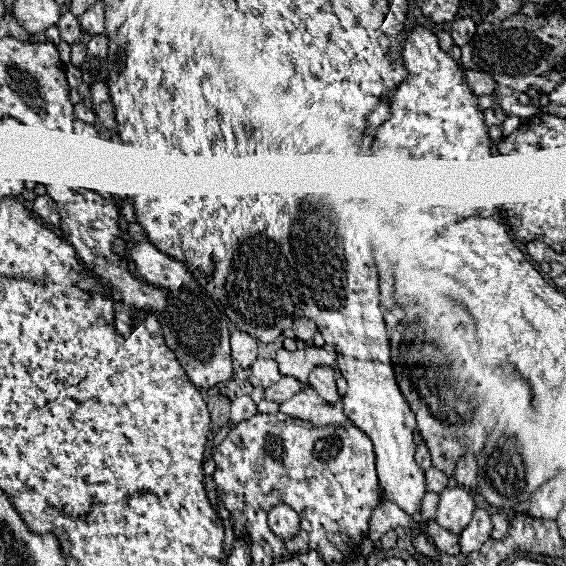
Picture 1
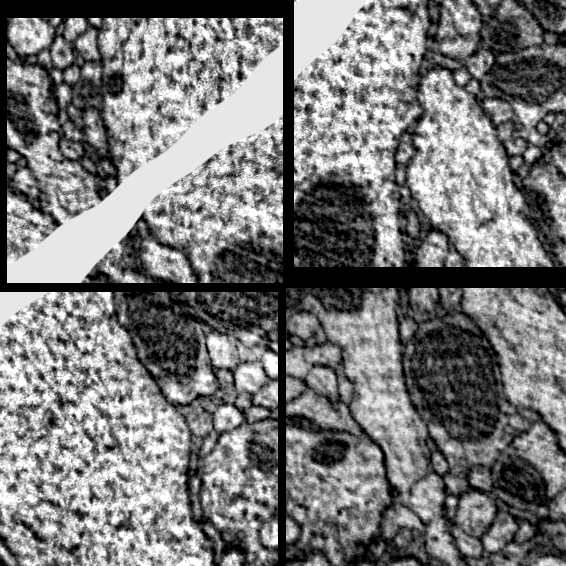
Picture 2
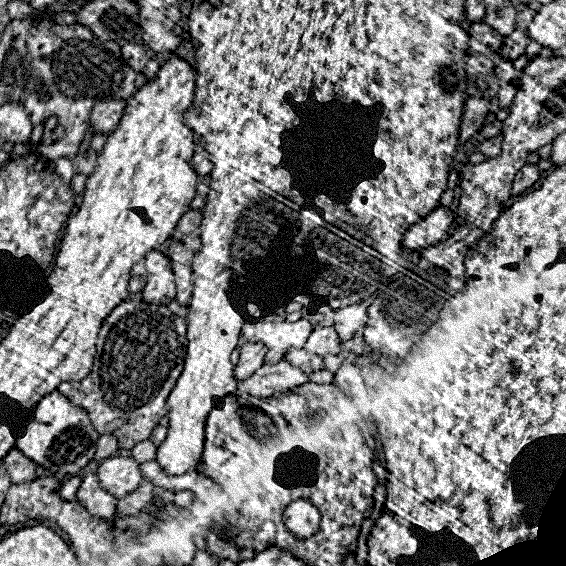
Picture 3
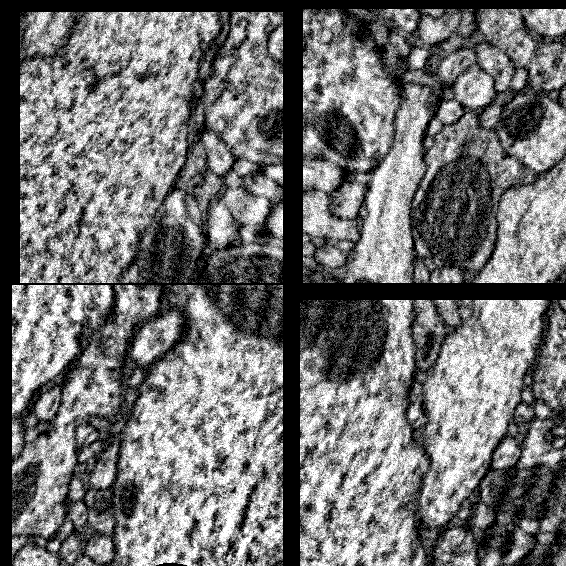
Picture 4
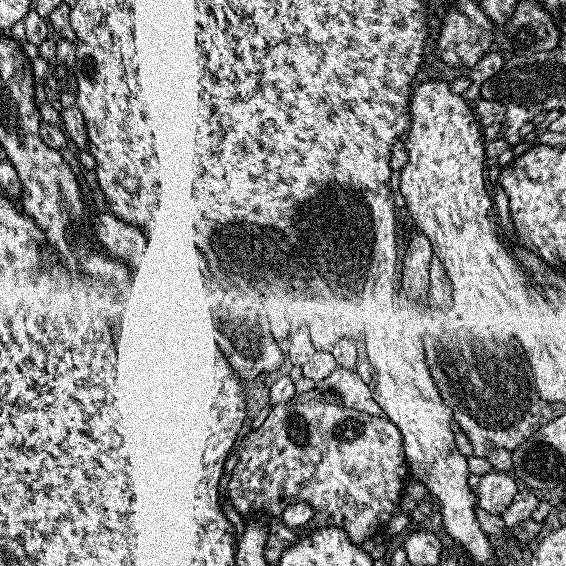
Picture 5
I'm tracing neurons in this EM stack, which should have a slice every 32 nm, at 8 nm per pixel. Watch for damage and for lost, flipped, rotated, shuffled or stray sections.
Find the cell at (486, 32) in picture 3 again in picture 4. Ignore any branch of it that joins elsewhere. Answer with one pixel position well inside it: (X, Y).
(101, 547)

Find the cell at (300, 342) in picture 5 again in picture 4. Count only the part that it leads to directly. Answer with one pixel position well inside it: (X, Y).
(248, 209)

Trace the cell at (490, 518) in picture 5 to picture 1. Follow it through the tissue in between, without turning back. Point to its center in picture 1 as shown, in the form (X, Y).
(446, 543)

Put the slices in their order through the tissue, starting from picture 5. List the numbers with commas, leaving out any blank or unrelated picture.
5, 2, 1, 3, 4

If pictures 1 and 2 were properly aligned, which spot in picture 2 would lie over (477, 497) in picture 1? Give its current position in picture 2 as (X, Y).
(498, 500)

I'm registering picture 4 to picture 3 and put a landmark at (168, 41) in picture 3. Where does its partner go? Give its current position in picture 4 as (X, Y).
(449, 538)

